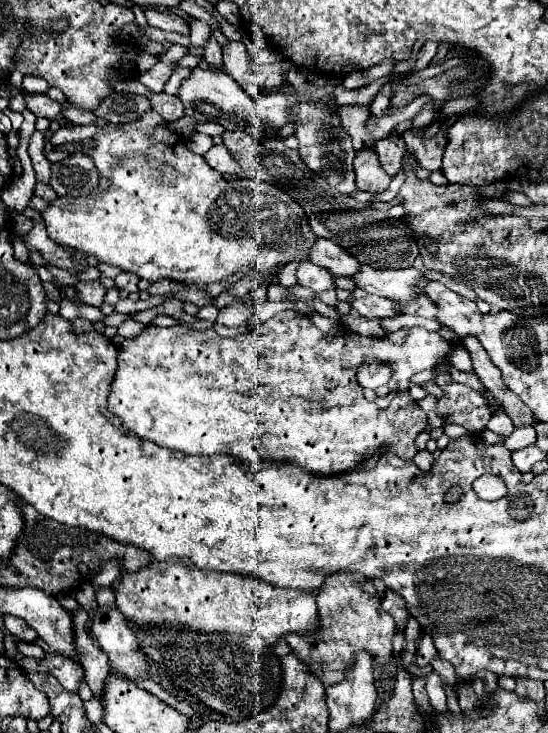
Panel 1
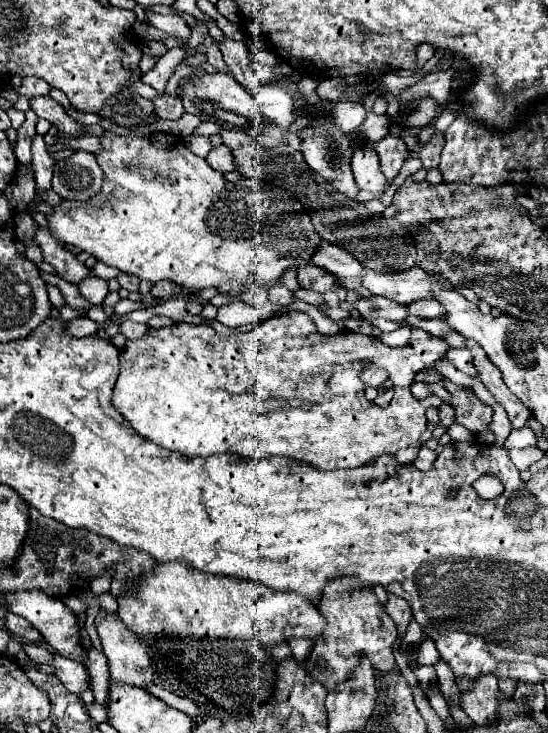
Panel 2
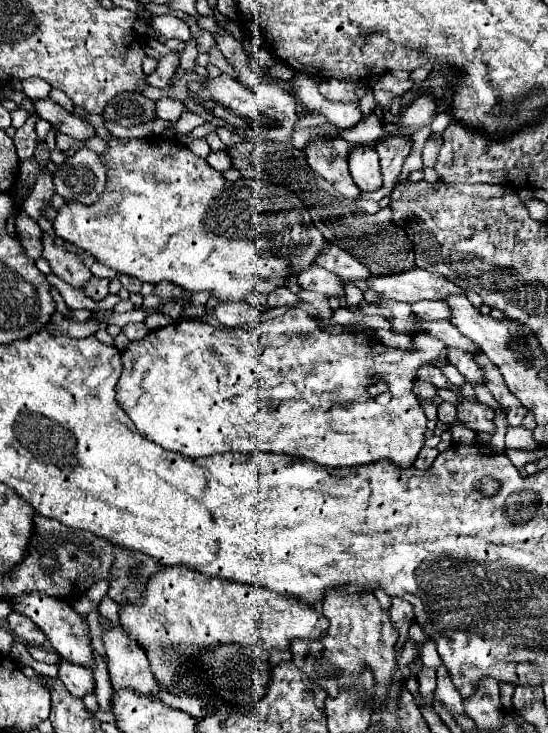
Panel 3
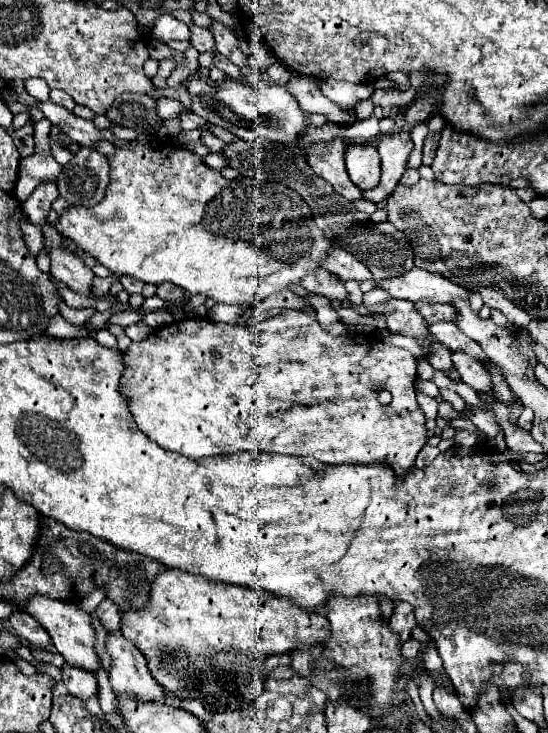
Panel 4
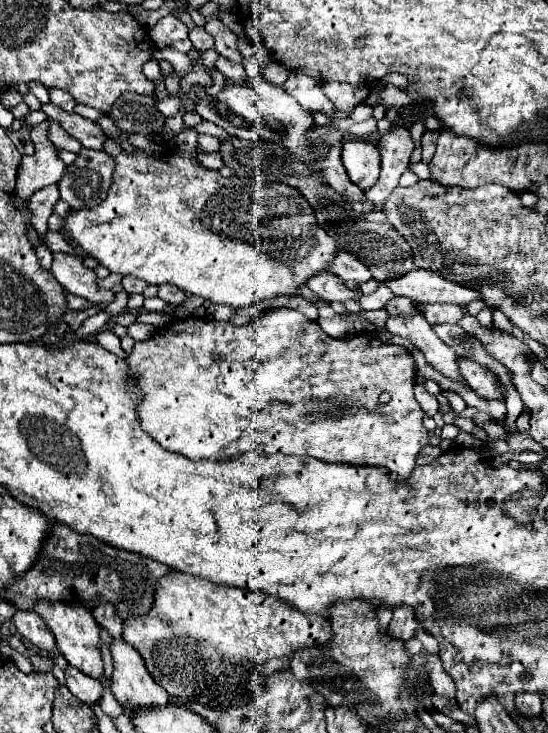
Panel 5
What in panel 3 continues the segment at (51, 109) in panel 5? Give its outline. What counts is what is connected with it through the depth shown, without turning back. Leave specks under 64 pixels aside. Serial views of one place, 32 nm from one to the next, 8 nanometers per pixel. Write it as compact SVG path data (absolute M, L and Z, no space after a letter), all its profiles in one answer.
M50 98L34 100L34 108L40 114L40 118L48 120L56 130L68 134L74 140L88 140L88 138L96 136L96 130L92 128L90 122L74 116L72 112L64 110L60 104L52 102Z

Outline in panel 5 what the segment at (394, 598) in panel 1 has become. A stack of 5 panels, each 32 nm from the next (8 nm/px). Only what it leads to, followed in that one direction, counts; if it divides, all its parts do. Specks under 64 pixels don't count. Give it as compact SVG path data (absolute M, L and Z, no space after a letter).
M400 606L394 610L392 622L388 624L388 634L396 640L408 642L410 638L416 636L416 632L420 630L418 620L414 618L414 610L410 606Z

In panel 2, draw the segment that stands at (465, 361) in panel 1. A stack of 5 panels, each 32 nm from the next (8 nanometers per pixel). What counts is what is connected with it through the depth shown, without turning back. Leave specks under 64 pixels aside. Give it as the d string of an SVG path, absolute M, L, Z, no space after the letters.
M448 348L446 360L450 360L460 372L464 372L470 378L478 378L480 376L476 366L474 366L474 362L472 362L472 354L470 354L468 348Z

